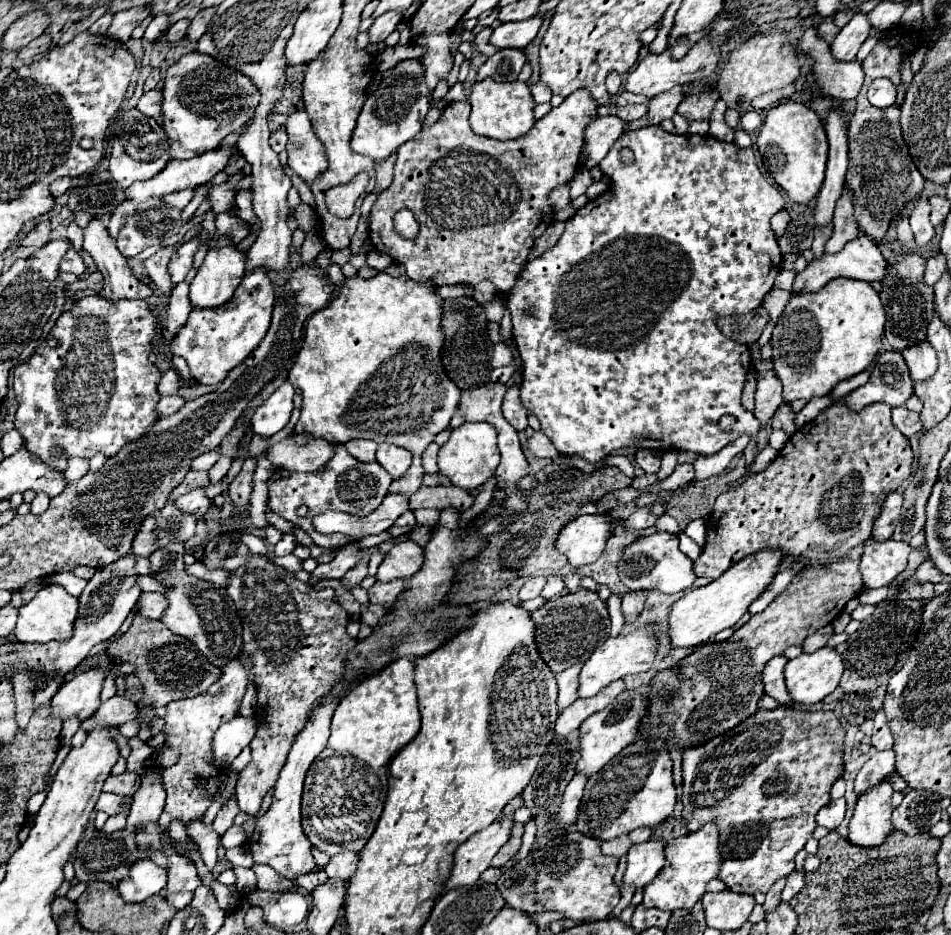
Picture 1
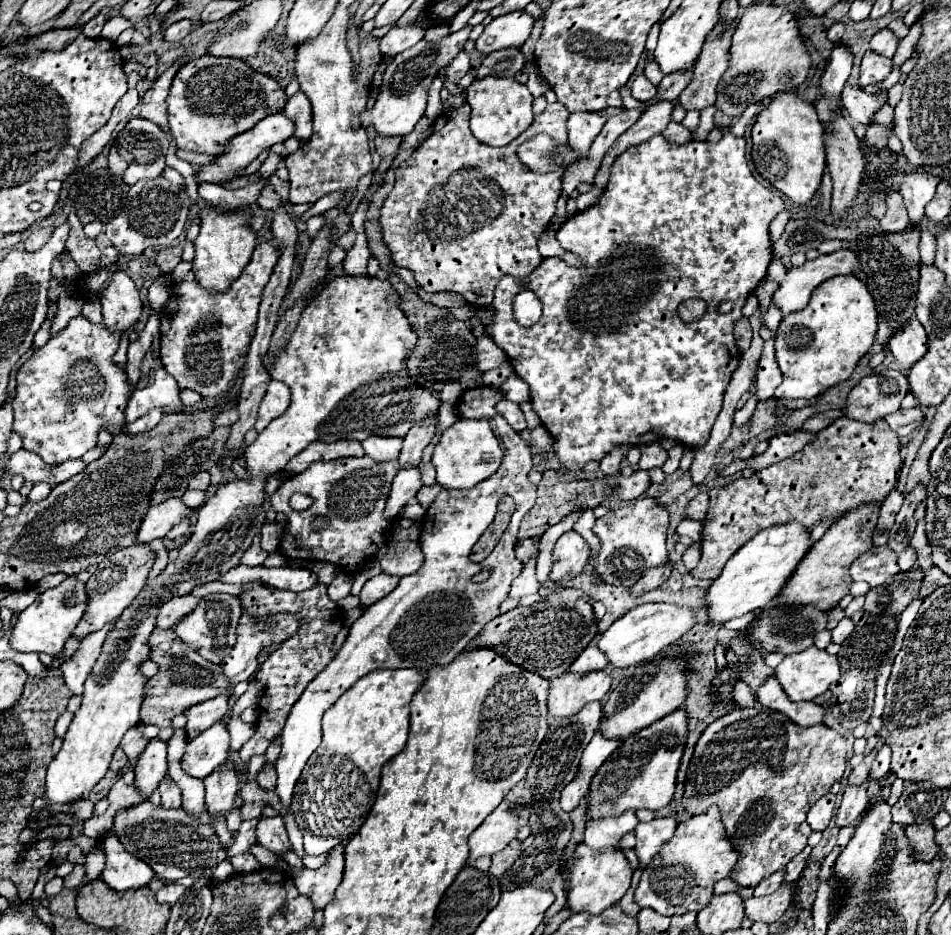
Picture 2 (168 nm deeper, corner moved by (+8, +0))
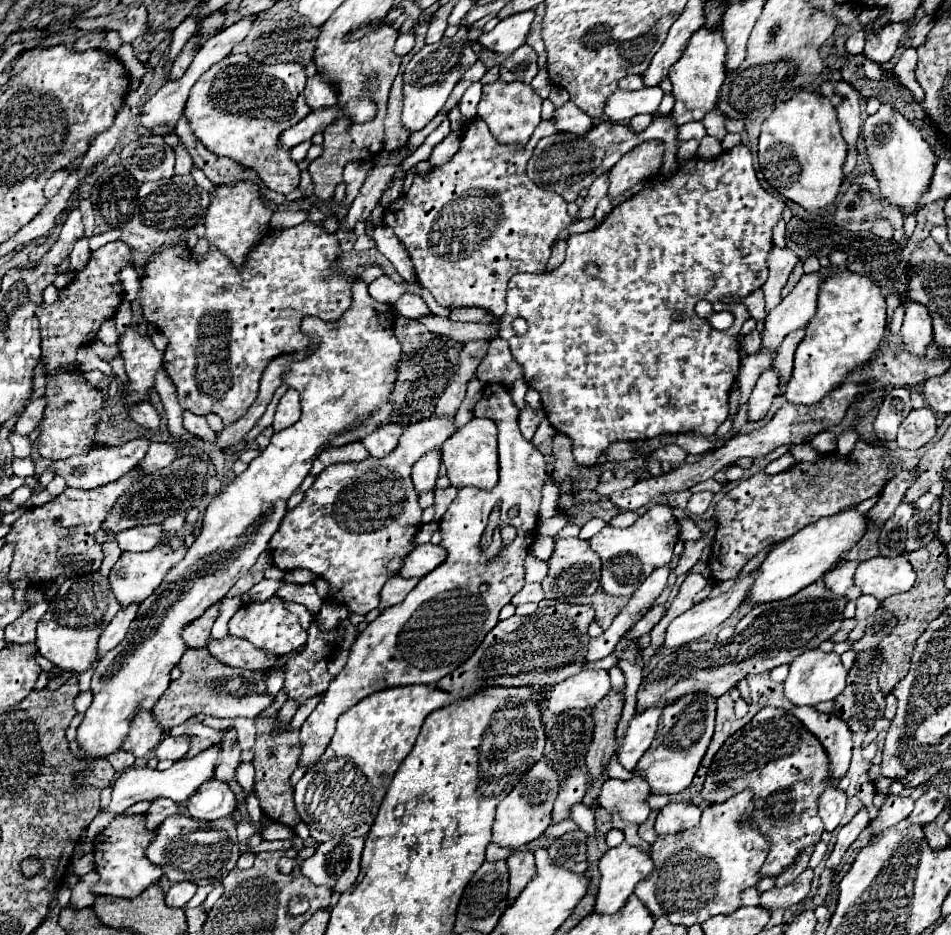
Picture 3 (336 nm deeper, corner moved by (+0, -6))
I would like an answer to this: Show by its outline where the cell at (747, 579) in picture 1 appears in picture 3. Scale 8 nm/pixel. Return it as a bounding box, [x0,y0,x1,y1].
[746,508,868,608]

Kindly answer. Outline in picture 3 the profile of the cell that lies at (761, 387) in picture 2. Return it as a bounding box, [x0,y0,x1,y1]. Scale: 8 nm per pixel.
[772,330,804,382]

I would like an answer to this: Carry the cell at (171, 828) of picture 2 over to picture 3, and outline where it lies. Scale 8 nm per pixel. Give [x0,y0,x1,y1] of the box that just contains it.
[146,814,238,886]

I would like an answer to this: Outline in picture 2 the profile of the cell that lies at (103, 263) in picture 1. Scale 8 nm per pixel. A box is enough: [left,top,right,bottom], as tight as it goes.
[100,270,142,332]

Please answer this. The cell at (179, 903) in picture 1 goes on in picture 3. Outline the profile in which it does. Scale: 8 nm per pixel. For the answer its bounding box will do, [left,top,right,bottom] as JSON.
[166,882,198,908]

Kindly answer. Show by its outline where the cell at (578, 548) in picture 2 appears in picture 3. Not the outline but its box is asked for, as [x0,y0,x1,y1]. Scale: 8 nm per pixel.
[542,538,600,602]

